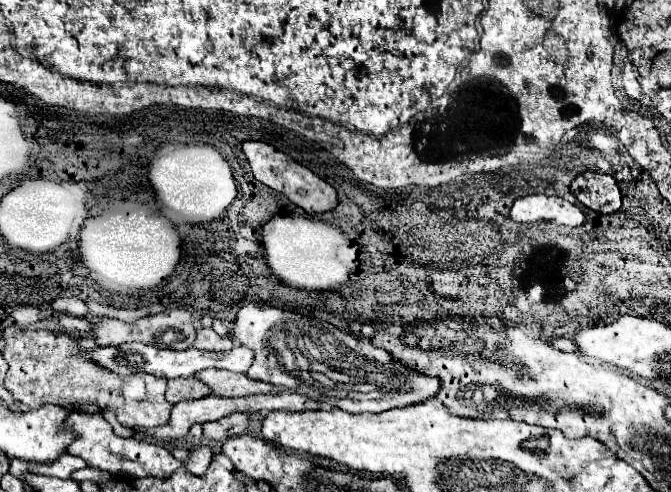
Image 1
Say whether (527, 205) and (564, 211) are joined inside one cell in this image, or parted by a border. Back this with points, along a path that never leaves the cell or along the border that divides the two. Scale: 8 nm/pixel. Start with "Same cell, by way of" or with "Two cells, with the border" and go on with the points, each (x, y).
Same cell, by way of (545, 210)

